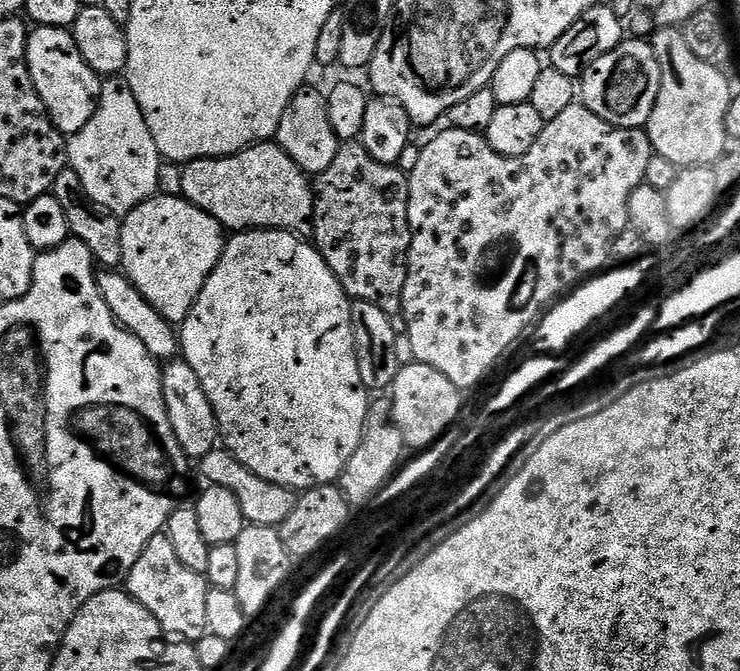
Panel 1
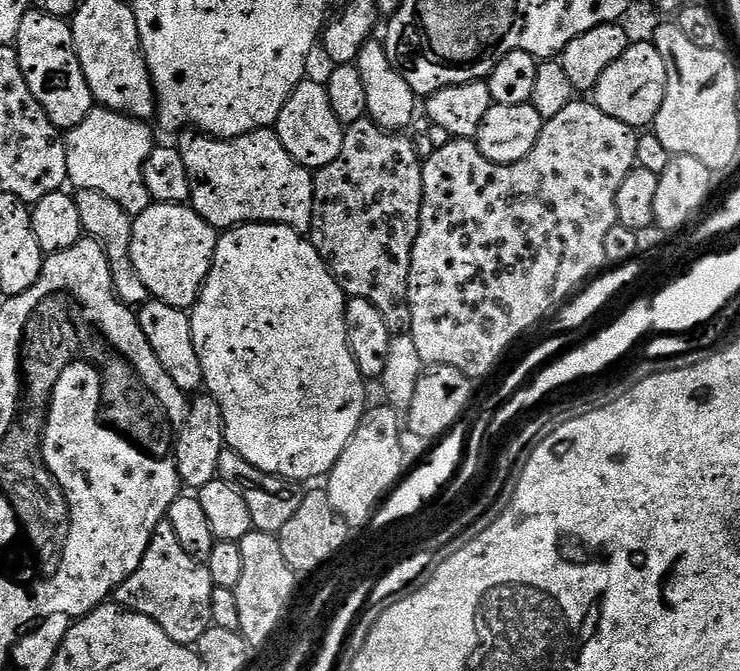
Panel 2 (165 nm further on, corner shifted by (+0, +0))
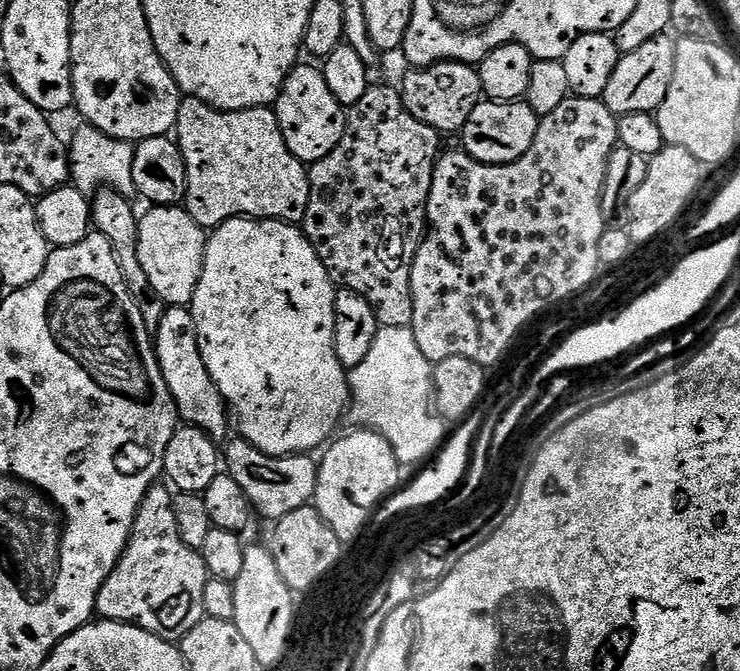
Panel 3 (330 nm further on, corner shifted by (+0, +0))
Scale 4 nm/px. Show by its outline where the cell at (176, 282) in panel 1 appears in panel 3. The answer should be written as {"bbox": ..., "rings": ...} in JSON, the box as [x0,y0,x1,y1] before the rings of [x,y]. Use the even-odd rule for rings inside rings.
{"bbox":[138,206,206,306],"rings":[[[152,206],[149,212],[139,217],[140,230],[138,242],[138,262],[142,262],[142,270],[146,270],[146,278],[150,286],[160,296],[161,301],[168,306],[191,305],[200,275],[204,269],[204,250],[206,247],[206,232],[194,222],[194,218],[180,206]]]}

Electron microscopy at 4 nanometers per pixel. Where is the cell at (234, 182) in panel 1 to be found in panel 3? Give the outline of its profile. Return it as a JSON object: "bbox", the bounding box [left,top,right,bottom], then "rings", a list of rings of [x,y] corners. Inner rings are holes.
{"bbox":[174,96,312,230],"rings":[[[184,96],[180,102],[174,136],[188,167],[186,210],[201,228],[215,230],[218,225],[237,218],[300,222],[308,213],[312,193],[308,168],[301,160],[294,158],[294,154],[290,154],[278,118],[271,107],[223,112],[198,98]]]}

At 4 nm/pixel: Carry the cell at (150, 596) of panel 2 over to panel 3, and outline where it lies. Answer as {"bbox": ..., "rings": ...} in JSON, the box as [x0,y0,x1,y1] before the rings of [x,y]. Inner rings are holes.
{"bbox":[96,486,210,642],"rings":[[[154,486],[146,494],[136,515],[128,548],[98,594],[96,612],[103,619],[133,624],[158,638],[178,642],[186,634],[190,634],[190,630],[194,630],[194,626],[198,626],[200,620],[205,619],[204,599],[210,577],[203,555],[197,549],[188,546],[182,538],[178,518],[174,516],[173,493],[167,487],[160,487]]]}

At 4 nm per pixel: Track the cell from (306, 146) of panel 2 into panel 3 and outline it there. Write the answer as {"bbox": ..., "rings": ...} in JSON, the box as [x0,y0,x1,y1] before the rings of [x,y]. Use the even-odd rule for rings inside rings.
{"bbox":[274,63,348,166],"rings":[[[297,63],[291,74],[284,79],[274,111],[290,154],[294,154],[294,158],[301,160],[305,166],[311,166],[329,156],[338,146],[338,142],[342,142],[348,118],[345,105],[334,98],[323,71],[304,63]]]}

